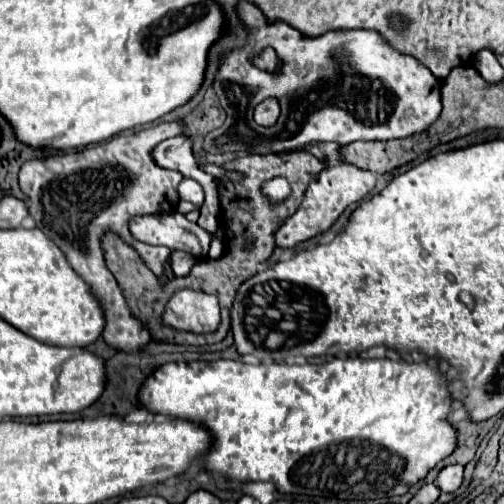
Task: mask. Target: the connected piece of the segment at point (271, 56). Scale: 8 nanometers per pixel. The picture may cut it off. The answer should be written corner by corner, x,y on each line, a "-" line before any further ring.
263,48
261,52
251,56
251,64
255,64
259,70
277,74
281,70
281,66
283,66
283,60
277,56
277,52
273,48

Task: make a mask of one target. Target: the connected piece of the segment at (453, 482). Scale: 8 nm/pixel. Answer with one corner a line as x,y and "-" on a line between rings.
445,466
435,480
435,486
441,492
455,492
463,480
463,466

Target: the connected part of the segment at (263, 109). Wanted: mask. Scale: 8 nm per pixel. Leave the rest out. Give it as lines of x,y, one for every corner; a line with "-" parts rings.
267,98
267,100
263,100
263,102
259,102
259,104
255,106
253,118
255,118
255,122
261,124
261,126
271,126
271,124
277,122
279,112
281,112
279,100
277,100
277,98

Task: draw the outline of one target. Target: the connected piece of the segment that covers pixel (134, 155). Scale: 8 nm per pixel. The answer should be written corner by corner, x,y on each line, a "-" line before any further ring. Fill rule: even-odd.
183,121
163,122
131,138
115,136
111,140
99,142
97,148
87,146
71,154
51,156
63,168
51,168
51,158
47,158
29,160
19,172
19,186
29,198
29,214
35,218
37,228
43,230
45,236
49,236
63,250
71,268
75,268
75,272
91,286
91,292
99,300
105,314
103,340
107,342
107,346
127,354
141,354
151,342
151,336
147,328
129,314
125,296
117,286
117,280
113,278
111,270
107,268
103,248
97,248
97,240
101,240
105,232
115,232
141,256
141,260
151,272
163,276
163,268
167,266
171,250
131,240
127,224
129,216
175,210
175,188
183,176
175,170
159,168
151,160
151,148
167,138
181,134
185,129
186,124

